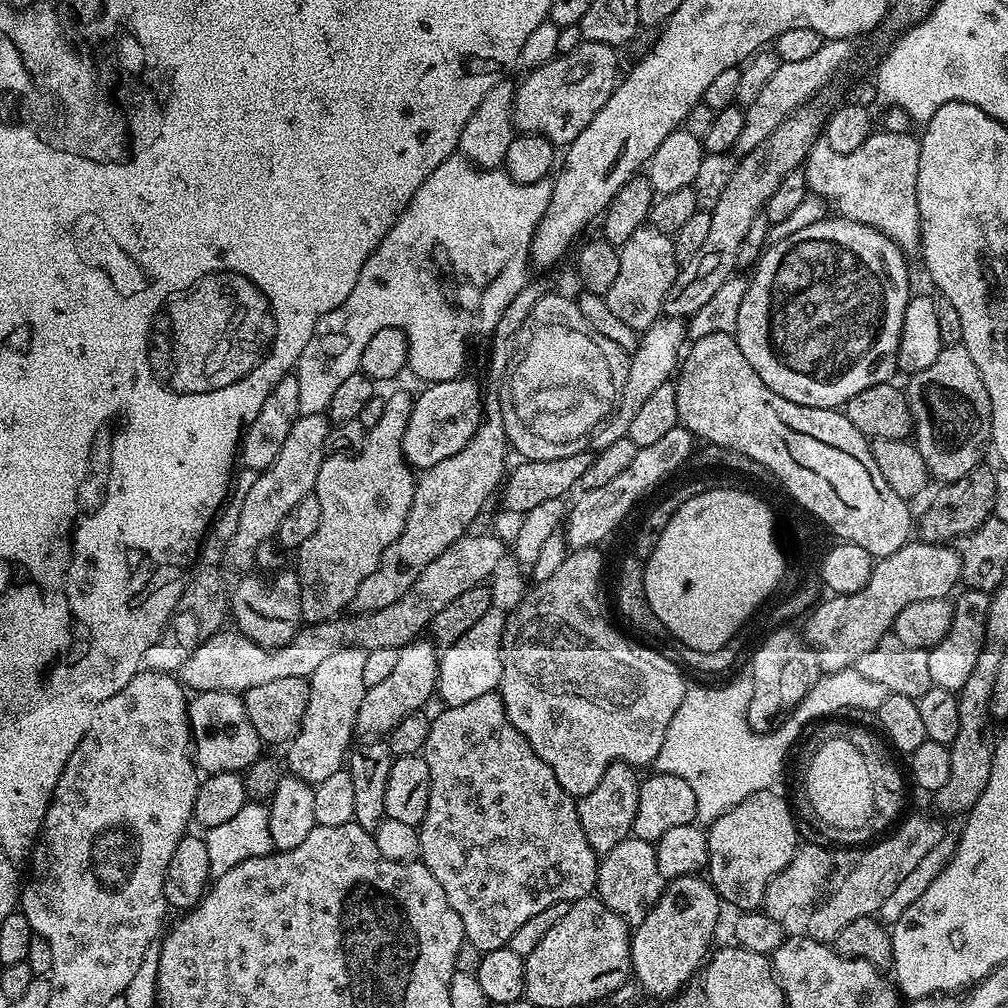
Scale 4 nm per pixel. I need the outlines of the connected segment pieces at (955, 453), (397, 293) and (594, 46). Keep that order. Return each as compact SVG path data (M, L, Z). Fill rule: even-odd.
M964 343L946 344L940 349L938 358L926 366L926 370L911 373L912 380L906 387L908 408L912 412L912 431L914 443L922 462L926 462L929 477L941 485L954 482L970 470L974 470L985 459L984 447L987 449L992 435L992 411L990 398L986 394L986 386L982 382L982 374L978 374L978 366L974 366L974 358L970 358L970 350Z
M459 154L446 158L446 162L442 162L442 166L438 166L430 174L430 178L426 178L426 182L422 182L418 194L414 194L414 198L408 203L406 210L396 219L394 226L386 234L386 238L382 238L382 242L376 247L374 254L370 254L370 258L366 258L366 262L358 274L358 282L354 282L354 290L350 290L350 298L346 302L342 302L340 308L330 310L330 314L323 316L318 322L310 342L306 342L306 350L302 350L300 361L294 369L294 374L298 378L300 415L318 414L327 409L334 390L338 390L338 382L348 376L349 370L355 369L359 365L364 349L363 343L367 337L372 335L374 326L376 328L400 328L404 331L408 339L407 371L413 372L418 379L424 380L423 382L428 384L457 379L463 373L460 371L463 370L464 363L468 360L468 343L475 336L482 335L483 332L484 335L491 333L498 318L502 318L502 310L506 310L506 306L510 306L510 302L514 302L514 294L518 294L524 289L524 285L529 283L528 268L530 269L532 258L532 235L536 232L536 227L542 222L546 210L550 206L552 186L551 179L530 182L529 184L514 182L514 178L510 178L507 172L500 168L481 168Z
M585 42L565 56L533 68L524 81L519 81L512 103L512 122L521 133L544 136L551 144L567 146L590 126L594 114L606 106L618 83L616 67L620 60L617 49L602 42Z

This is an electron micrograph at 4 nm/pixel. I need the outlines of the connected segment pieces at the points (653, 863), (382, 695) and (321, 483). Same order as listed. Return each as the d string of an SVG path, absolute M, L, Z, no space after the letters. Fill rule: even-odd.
M631 835L627 840L618 842L614 850L599 857L596 870L595 895L607 908L614 910L630 926L635 926L650 914L650 910L664 893L666 881L662 870L658 870L658 854L653 841L640 840Z
M417 638L400 649L395 669L378 686L367 689L362 698L362 706L358 706L355 735L360 738L384 738L406 718L406 714L414 714L425 707L428 699L433 699L436 690L436 679L440 669L438 648L431 639Z
M404 392L389 395L384 402L382 418L378 418L378 426L368 429L366 446L362 446L360 453L356 456L329 455L318 470L314 495L318 498L318 506L322 506L322 519L314 535L306 538L306 542L294 552L294 571L302 590L302 617L308 624L337 619L351 605L354 594L358 594L358 586L362 586L362 582L380 567L382 554L406 526L416 489L414 469L404 457L404 435L412 413L412 402L413 397Z

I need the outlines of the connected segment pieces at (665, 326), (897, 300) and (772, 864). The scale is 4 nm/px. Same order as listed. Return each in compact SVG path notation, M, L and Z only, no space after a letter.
M661 318L655 320L649 328L644 329L640 336L639 346L630 354L626 386L622 386L622 394L616 404L616 410L592 435L590 444L596 452L606 450L606 446L618 442L618 438L627 436L630 422L638 415L638 409L650 399L650 394L654 394L654 390L658 390L658 386L662 386L662 382L673 379L682 359L682 349L685 344L686 324L683 319Z
M836 214L831 218L825 218L814 222L814 226L806 226L803 230L797 230L786 238L782 238L774 245L765 247L758 263L755 265L756 273L748 280L746 298L742 298L742 306L738 310L738 322L734 333L742 354L746 354L746 362L754 366L754 374L774 390L782 398L794 402L798 406L814 406L815 408L835 408L848 403L854 394L862 394L871 384L877 383L876 371L884 359L895 357L900 345L902 334L902 318L906 314L906 306L910 299L908 292L908 264L906 254L886 234L879 232L877 228L871 228L869 224L846 220Z
M776 790L750 794L738 806L728 808L713 824L707 825L708 866L707 879L712 881L712 889L719 894L725 905L733 904L736 910L756 910L763 905L766 886L790 862L798 847L796 840L796 820L788 809L788 804Z

